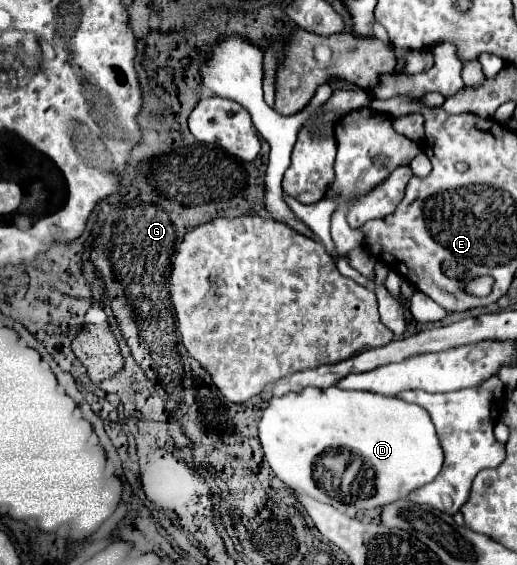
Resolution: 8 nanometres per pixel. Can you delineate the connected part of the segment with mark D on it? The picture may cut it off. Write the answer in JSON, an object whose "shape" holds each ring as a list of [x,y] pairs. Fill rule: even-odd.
{"shape":[[[305,387],[299,393],[291,391],[283,397],[271,397],[259,419],[259,443],[265,461],[285,485],[289,485],[295,491],[303,491],[321,503],[329,503],[341,511],[345,511],[347,507],[355,507],[359,511],[375,509],[383,507],[383,503],[393,503],[393,499],[407,497],[409,491],[433,481],[443,465],[443,449],[429,413],[423,407],[405,403],[399,397],[379,395],[373,391],[345,391],[339,387],[327,387],[327,389]],[[325,447],[353,447],[353,453],[357,455],[357,465],[361,461],[357,475],[341,479],[333,477],[335,483],[331,487],[323,483],[323,479],[319,479],[315,473],[313,455],[321,455]]]}

